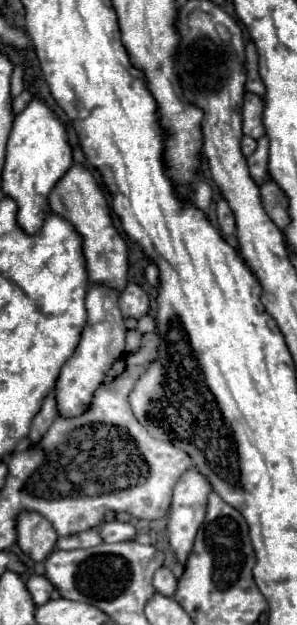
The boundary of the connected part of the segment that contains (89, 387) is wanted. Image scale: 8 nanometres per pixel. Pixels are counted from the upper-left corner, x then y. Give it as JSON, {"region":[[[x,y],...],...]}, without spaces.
{"region":[[[90,285],[86,295],[86,311],[88,311],[88,323],[82,331],[80,343],[74,355],[62,365],[58,381],[56,381],[56,389],[54,389],[58,415],[66,419],[78,417],[90,407],[96,389],[106,377],[106,371],[124,355],[126,325],[118,309],[118,293],[102,285]]]}

